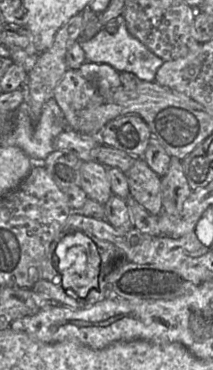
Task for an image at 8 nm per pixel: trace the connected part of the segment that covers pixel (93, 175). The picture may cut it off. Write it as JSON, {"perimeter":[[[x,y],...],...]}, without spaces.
{"perimeter":[[[98,161],[83,162],[80,167],[80,188],[88,198],[104,205],[112,196],[107,167]]]}

